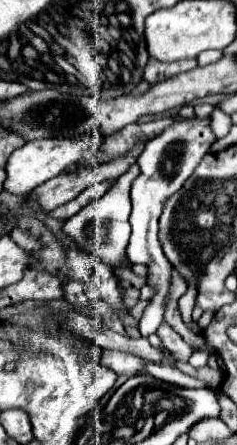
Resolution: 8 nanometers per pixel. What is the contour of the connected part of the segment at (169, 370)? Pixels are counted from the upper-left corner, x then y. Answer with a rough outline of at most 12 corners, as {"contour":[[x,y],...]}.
{"contour":[[147,364],[147,374],[191,388],[195,378],[167,364]]}

